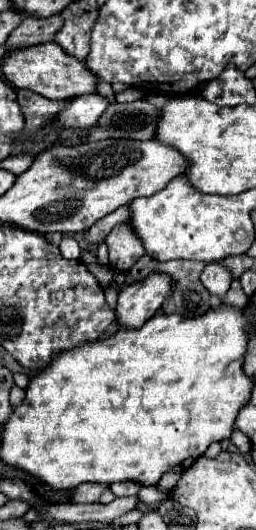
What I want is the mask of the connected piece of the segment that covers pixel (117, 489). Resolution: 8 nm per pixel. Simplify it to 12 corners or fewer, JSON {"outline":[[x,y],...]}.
{"outline":[[111,484],[115,496],[135,496],[139,484]]}

